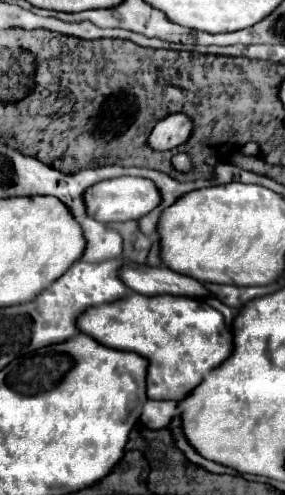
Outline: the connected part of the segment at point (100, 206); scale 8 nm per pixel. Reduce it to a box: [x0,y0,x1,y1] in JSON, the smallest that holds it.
[83,178,161,224]

